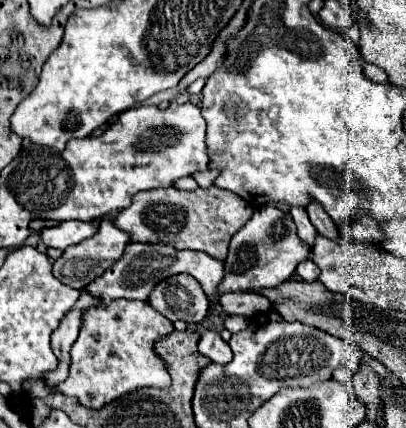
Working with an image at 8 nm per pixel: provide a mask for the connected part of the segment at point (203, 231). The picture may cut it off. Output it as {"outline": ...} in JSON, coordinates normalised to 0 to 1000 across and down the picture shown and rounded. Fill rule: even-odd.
{"outline":[[[534,435],[485,439],[475,449],[451,449],[431,439],[377,439],[328,458],[328,477],[298,491],[283,509],[283,528],[328,547],[328,565],[411,570],[436,584],[495,584],[530,607],[559,603],[559,579],[569,556],[594,537],[594,528],[618,509],[623,486],[564,444]]]}

